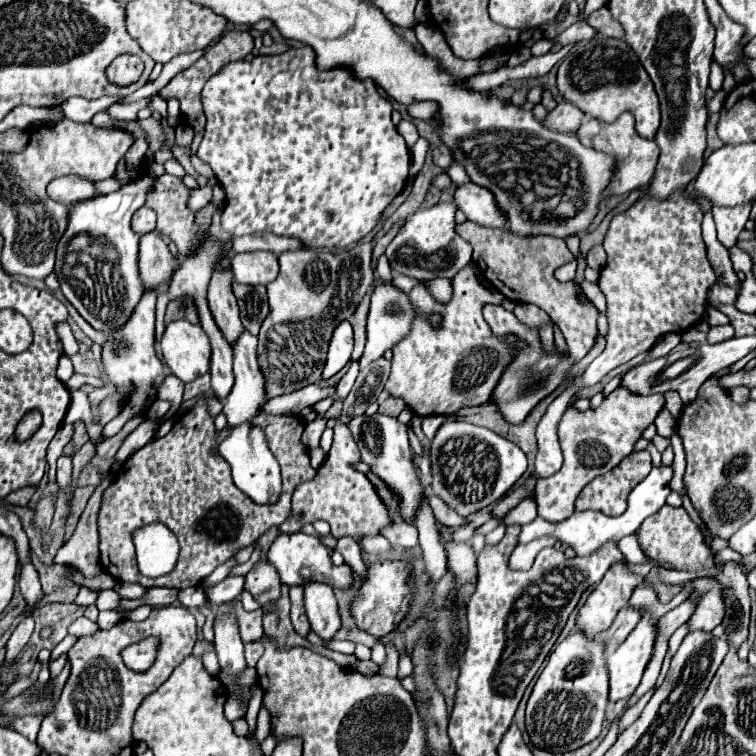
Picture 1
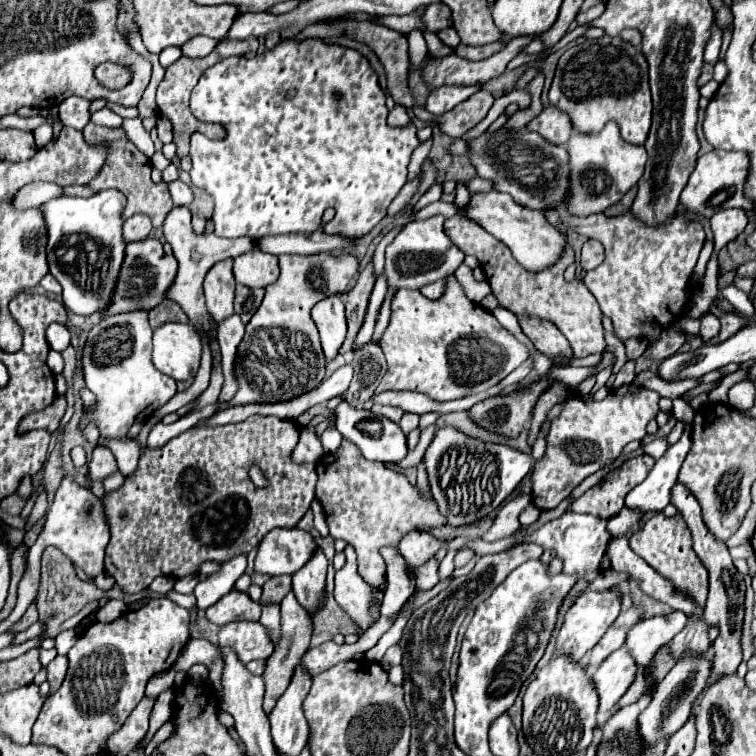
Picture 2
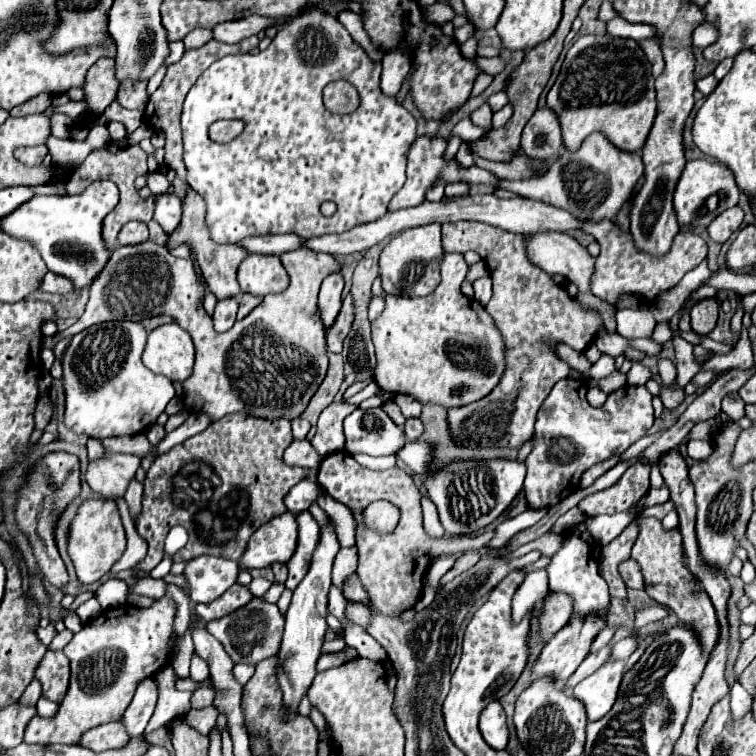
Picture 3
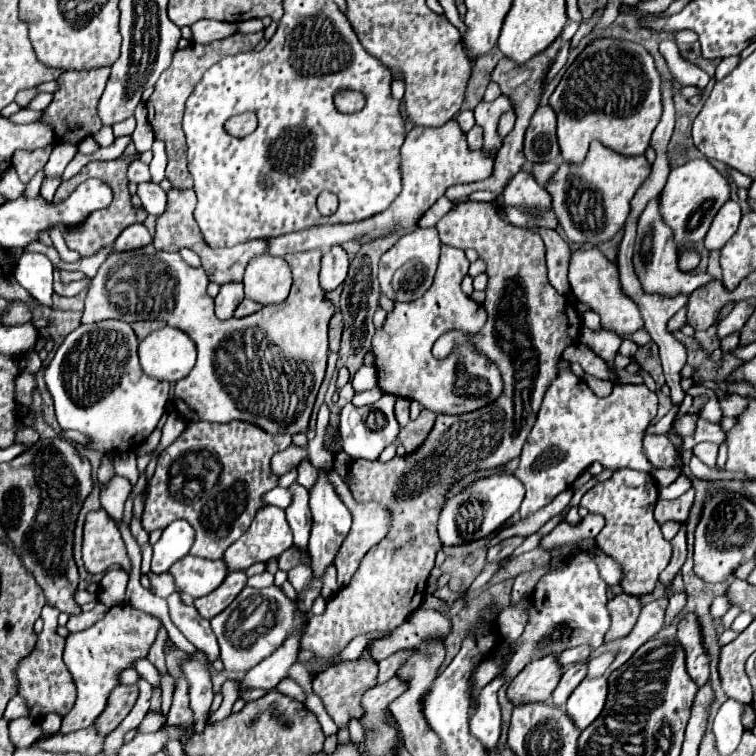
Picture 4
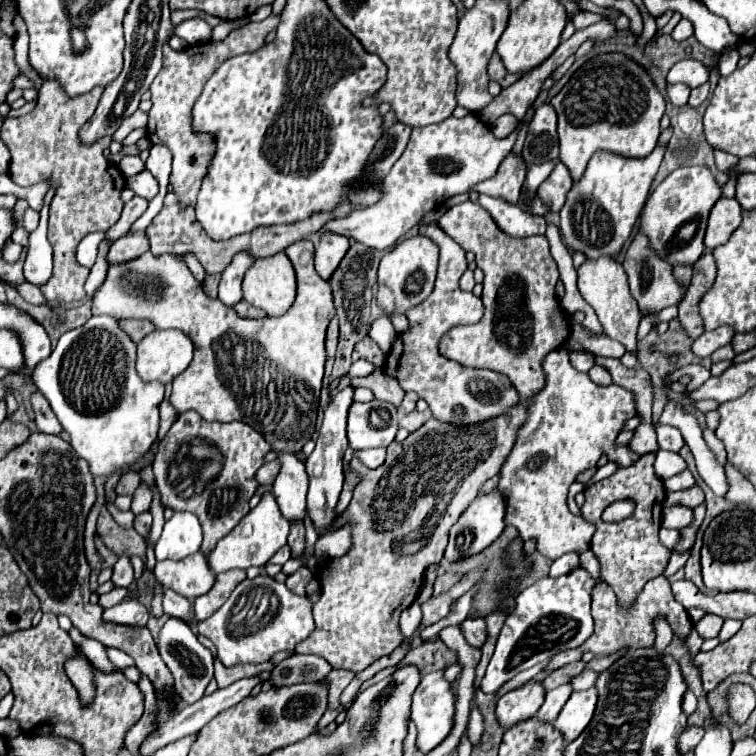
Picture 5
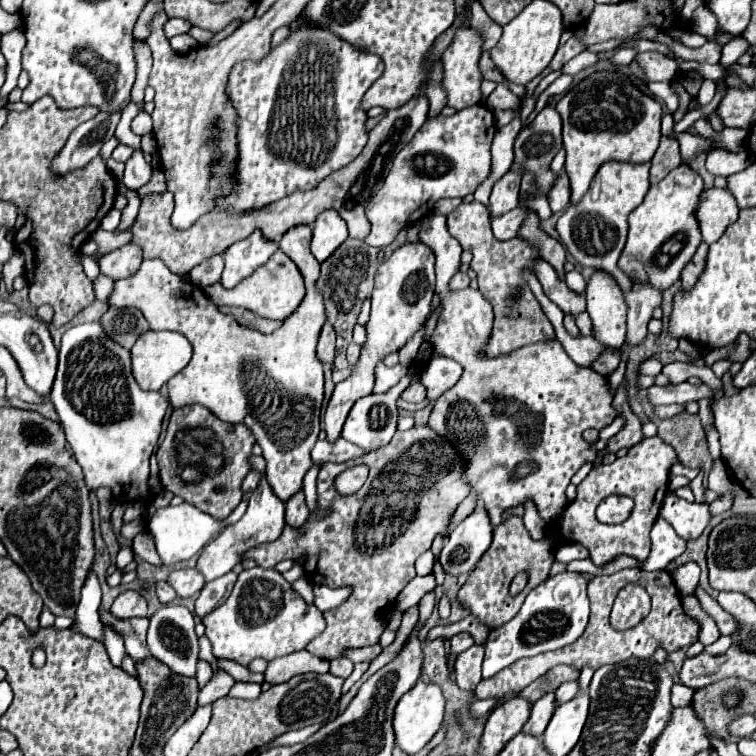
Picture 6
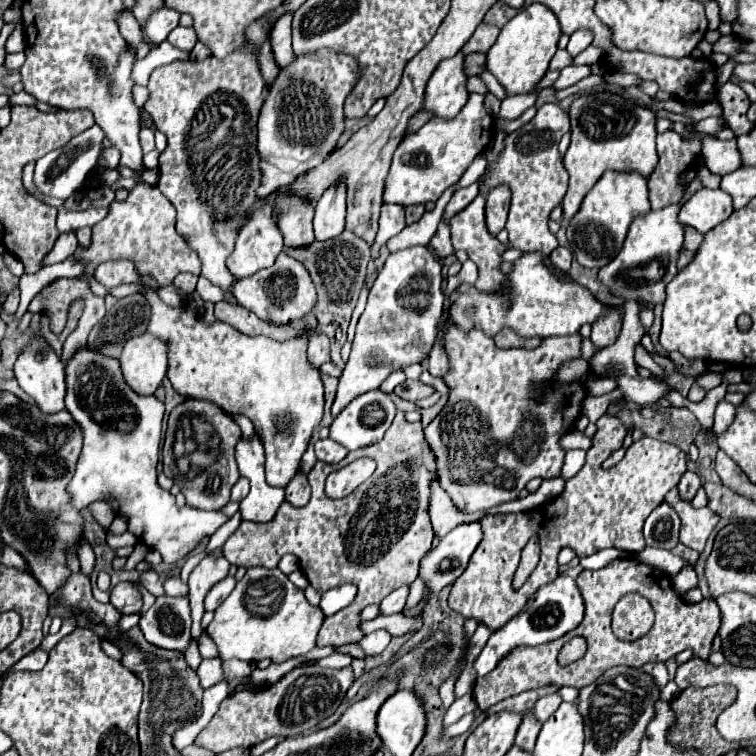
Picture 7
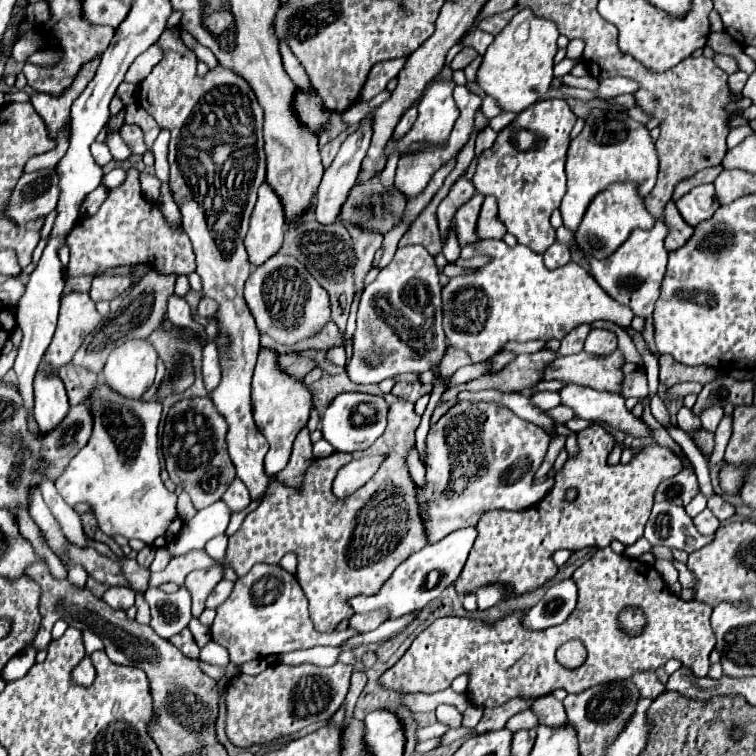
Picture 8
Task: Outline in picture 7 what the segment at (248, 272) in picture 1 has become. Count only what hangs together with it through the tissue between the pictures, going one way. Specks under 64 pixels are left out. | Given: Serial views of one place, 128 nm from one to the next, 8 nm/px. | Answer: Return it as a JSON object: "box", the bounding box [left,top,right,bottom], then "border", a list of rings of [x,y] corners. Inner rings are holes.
{"box":[196,252,318,324],"border":[[[280,252],[270,268],[258,270],[248,278],[240,278],[234,284],[234,296],[240,306],[248,308],[258,318],[270,320],[274,324],[288,324],[292,320],[304,318],[308,312],[314,310],[318,302],[318,294],[308,270],[286,252]],[[198,278],[198,286],[196,286],[198,294],[202,296],[202,300],[210,300],[210,302],[218,302],[218,288],[212,286],[206,278]]]}

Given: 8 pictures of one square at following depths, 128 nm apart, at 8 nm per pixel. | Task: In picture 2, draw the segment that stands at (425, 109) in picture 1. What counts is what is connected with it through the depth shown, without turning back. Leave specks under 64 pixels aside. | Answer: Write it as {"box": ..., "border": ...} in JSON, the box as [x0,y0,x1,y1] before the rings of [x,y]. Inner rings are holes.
{"box":[426,86,482,116],"border":[[[442,86],[430,92],[426,100],[426,110],[434,116],[442,116],[450,112],[454,106],[458,106],[460,102],[464,102],[470,94],[478,92],[478,88],[482,86]]]}

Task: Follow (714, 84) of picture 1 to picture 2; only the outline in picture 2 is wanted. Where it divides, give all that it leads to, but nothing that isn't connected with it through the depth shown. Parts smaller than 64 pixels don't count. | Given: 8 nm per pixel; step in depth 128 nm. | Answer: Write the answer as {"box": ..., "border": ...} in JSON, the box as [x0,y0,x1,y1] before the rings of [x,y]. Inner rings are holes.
{"box":[704,20,722,64],"border":[[[714,20],[712,26],[710,26],[710,38],[708,38],[708,44],[706,44],[706,50],[704,50],[704,60],[708,64],[716,64],[718,54],[720,54],[720,46],[722,46],[722,32],[716,26],[716,20]]]}

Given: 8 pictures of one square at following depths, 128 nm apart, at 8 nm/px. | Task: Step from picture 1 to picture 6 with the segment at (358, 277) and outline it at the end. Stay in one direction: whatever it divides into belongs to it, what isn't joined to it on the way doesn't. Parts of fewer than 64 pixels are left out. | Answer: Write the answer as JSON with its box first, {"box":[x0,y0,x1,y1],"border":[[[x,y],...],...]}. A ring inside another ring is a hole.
{"box":[110,224,326,502],"border":[[[306,224],[290,228],[280,238],[280,250],[294,260],[294,264],[300,268],[306,280],[306,298],[302,300],[298,310],[292,316],[288,316],[282,328],[278,328],[278,332],[274,334],[262,334],[258,330],[242,328],[232,316],[222,314],[214,304],[210,304],[202,288],[194,286],[192,282],[184,282],[178,274],[172,274],[162,264],[162,260],[144,260],[134,276],[114,282],[114,292],[110,296],[110,304],[118,308],[122,306],[140,308],[150,324],[150,330],[172,330],[188,338],[188,342],[194,348],[192,360],[166,384],[172,406],[180,408],[186,404],[202,404],[210,408],[220,420],[246,424],[262,448],[262,456],[266,460],[268,484],[272,486],[274,494],[284,502],[302,488],[302,478],[306,470],[312,466],[310,450],[314,448],[320,434],[320,406],[324,394],[324,374],[322,374],[322,364],[316,358],[316,342],[320,328],[326,322],[326,316],[324,316],[322,296],[318,296],[318,290],[314,286],[318,280],[320,264],[310,252],[310,240],[312,240],[312,228]]]}

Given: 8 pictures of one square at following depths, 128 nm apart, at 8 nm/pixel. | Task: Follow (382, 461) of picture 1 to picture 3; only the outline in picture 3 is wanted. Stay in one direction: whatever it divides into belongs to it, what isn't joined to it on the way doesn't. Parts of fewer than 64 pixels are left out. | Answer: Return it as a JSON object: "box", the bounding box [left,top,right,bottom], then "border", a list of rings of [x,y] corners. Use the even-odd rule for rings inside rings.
{"box":[344,406,404,456],"border":[[[382,406],[370,410],[358,408],[348,414],[344,418],[344,434],[344,450],[350,454],[384,456],[398,452],[398,448],[404,444],[402,430],[390,420]]]}

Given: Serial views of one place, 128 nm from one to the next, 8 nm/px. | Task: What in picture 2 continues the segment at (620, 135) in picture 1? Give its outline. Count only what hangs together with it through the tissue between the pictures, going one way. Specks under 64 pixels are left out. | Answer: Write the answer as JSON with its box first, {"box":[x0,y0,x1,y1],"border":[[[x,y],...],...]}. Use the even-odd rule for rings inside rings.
{"box":[560,122,646,216],"border":[[[608,122],[598,134],[582,136],[574,132],[566,142],[566,152],[570,156],[570,176],[568,194],[560,206],[574,216],[604,212],[612,204],[620,202],[622,196],[640,180],[646,164],[646,150],[642,146],[626,144],[620,138],[618,126],[614,122]]]}

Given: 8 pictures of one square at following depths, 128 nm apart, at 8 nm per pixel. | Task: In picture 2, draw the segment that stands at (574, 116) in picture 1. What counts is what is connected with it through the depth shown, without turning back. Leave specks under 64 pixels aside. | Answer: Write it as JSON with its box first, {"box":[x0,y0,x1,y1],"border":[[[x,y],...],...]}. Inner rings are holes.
{"box":[526,106,572,146],"border":[[[554,106],[544,108],[532,122],[528,122],[526,128],[530,132],[538,132],[544,140],[548,140],[550,144],[556,144],[556,146],[564,146],[572,134],[570,118]]]}

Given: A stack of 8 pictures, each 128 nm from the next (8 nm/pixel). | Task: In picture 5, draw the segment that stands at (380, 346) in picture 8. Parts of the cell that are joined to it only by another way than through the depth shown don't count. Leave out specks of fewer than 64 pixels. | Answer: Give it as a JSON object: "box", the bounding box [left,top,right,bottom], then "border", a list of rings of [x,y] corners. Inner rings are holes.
{"box":[306,236,438,532],"border":[[[424,236],[406,238],[390,250],[378,268],[378,292],[376,302],[384,310],[386,316],[392,314],[406,314],[410,308],[418,306],[432,294],[434,280],[436,280],[436,266],[438,266],[438,246]],[[346,386],[340,392],[332,394],[332,398],[330,398],[326,410],[324,410],[324,422],[318,430],[316,448],[306,460],[306,472],[310,476],[308,510],[310,510],[310,518],[316,526],[316,532],[322,532],[326,526],[330,526],[338,518],[338,514],[334,514],[334,506],[338,502],[338,496],[342,492],[342,482],[344,482],[342,458],[344,458],[344,452],[348,448],[346,418],[348,418],[348,410],[352,406],[352,398],[354,398],[354,386]]]}

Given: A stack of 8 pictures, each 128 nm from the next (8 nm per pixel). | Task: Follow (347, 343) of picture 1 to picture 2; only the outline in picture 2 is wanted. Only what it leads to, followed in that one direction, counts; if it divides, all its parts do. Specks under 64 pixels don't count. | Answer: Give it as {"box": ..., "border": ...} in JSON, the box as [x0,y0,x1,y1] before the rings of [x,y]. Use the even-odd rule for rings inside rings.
{"box":[312,294,346,360],"border":[[[330,294],[326,300],[320,300],[312,308],[312,320],[318,326],[322,348],[328,360],[338,354],[342,338],[346,336],[346,318],[344,318],[344,302],[342,294]]]}

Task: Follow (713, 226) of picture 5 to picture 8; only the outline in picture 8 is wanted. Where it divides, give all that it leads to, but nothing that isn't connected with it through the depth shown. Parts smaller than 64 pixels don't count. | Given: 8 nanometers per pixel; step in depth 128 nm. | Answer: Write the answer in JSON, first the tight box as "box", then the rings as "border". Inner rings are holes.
{"box":[676,184,718,226],"border":[[[700,184],[694,186],[688,194],[684,194],[680,200],[676,200],[676,208],[686,220],[686,224],[694,226],[714,214],[718,208],[716,196],[714,196],[714,186],[712,184]]]}

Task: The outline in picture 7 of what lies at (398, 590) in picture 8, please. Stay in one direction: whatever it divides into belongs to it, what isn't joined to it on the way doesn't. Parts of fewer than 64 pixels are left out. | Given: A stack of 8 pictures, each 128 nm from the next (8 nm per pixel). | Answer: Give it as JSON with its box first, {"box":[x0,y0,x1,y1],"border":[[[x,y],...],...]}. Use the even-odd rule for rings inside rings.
{"box":[320,522,482,616],"border":[[[478,522],[460,524],[450,534],[440,538],[438,546],[420,560],[418,578],[424,582],[424,590],[434,596],[444,586],[452,584],[464,572],[480,540],[482,530]],[[342,584],[338,588],[332,588],[330,592],[326,592],[320,600],[320,608],[324,612],[324,616],[332,616],[338,610],[350,606],[356,598],[356,588],[354,584]]]}

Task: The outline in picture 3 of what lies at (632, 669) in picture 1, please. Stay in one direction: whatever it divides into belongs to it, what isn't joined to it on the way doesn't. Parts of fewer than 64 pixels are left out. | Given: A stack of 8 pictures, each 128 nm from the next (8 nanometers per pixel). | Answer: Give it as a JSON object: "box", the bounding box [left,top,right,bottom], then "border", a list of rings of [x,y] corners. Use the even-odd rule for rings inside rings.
{"box":[572,660,626,722],"border":[[[622,660],[606,662],[592,676],[584,678],[580,684],[574,686],[572,696],[584,704],[588,722],[602,718],[612,708],[612,704],[618,696],[618,684],[622,680],[624,664],[626,662],[622,662]]]}

